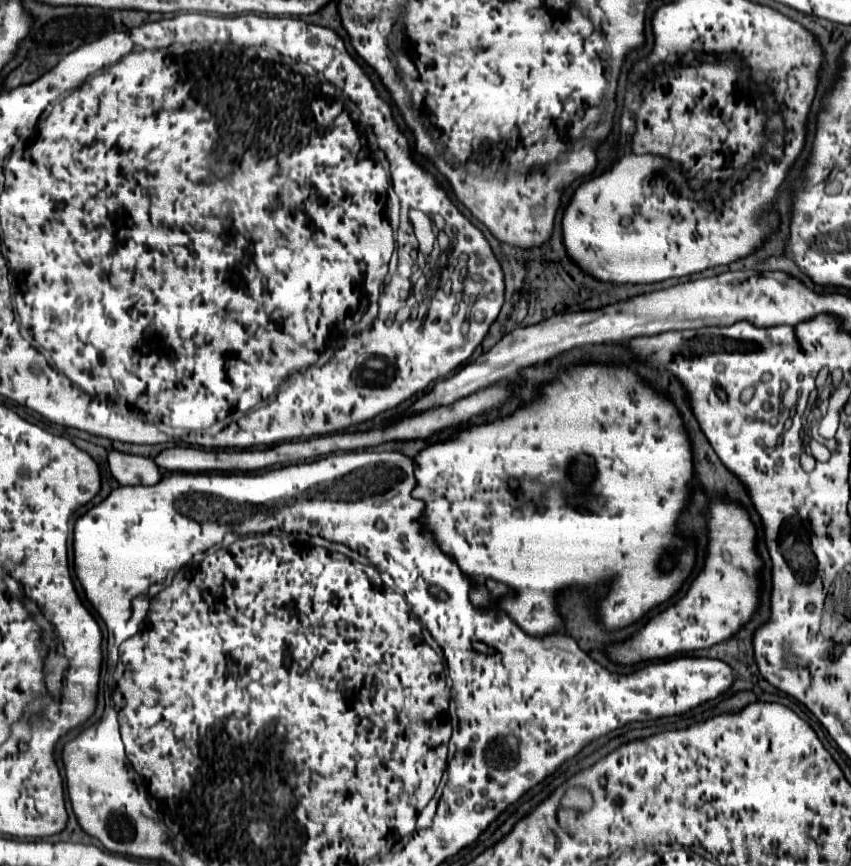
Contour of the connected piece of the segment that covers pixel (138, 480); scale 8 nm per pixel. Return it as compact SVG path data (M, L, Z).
M110 450L108 454L110 472L122 486L152 486L162 480L162 472L154 460L144 456L132 456L124 452Z

